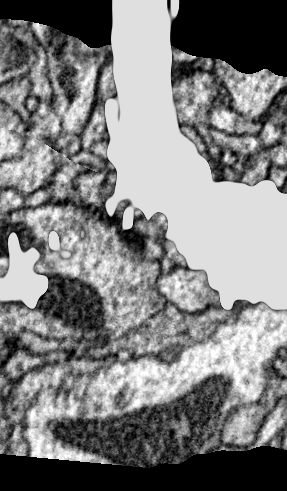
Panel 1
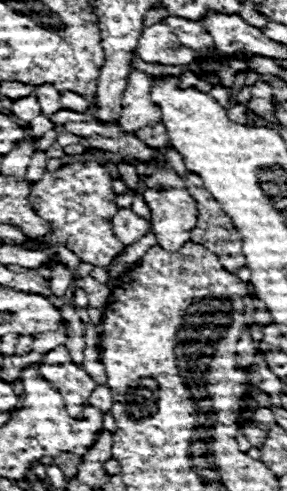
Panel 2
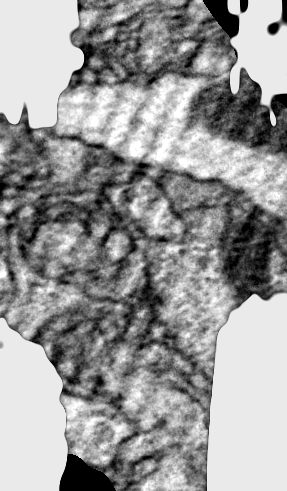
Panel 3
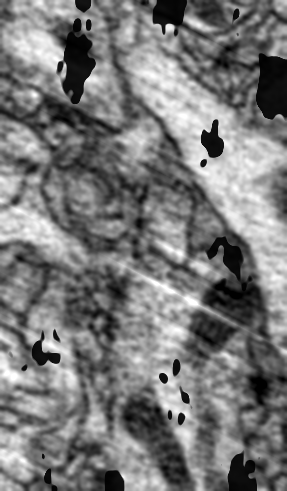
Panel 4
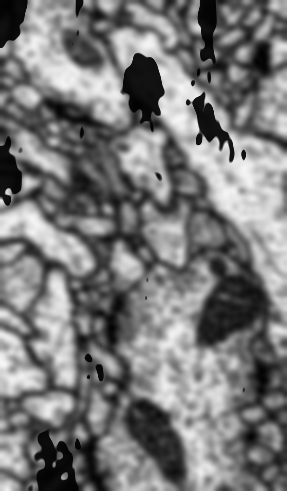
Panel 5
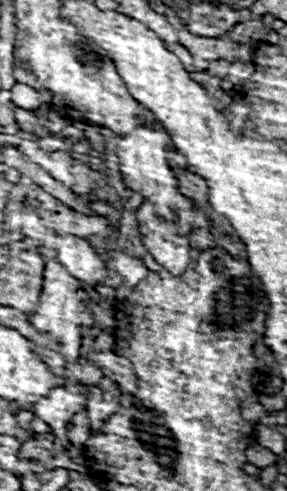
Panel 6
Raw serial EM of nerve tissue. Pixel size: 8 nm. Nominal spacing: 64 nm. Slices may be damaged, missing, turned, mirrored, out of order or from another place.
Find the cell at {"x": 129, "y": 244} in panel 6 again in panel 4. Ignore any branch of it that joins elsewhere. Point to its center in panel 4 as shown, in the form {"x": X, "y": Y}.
{"x": 131, "y": 204}

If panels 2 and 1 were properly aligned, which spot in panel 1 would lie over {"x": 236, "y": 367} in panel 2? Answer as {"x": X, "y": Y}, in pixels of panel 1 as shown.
{"x": 32, "y": 336}

